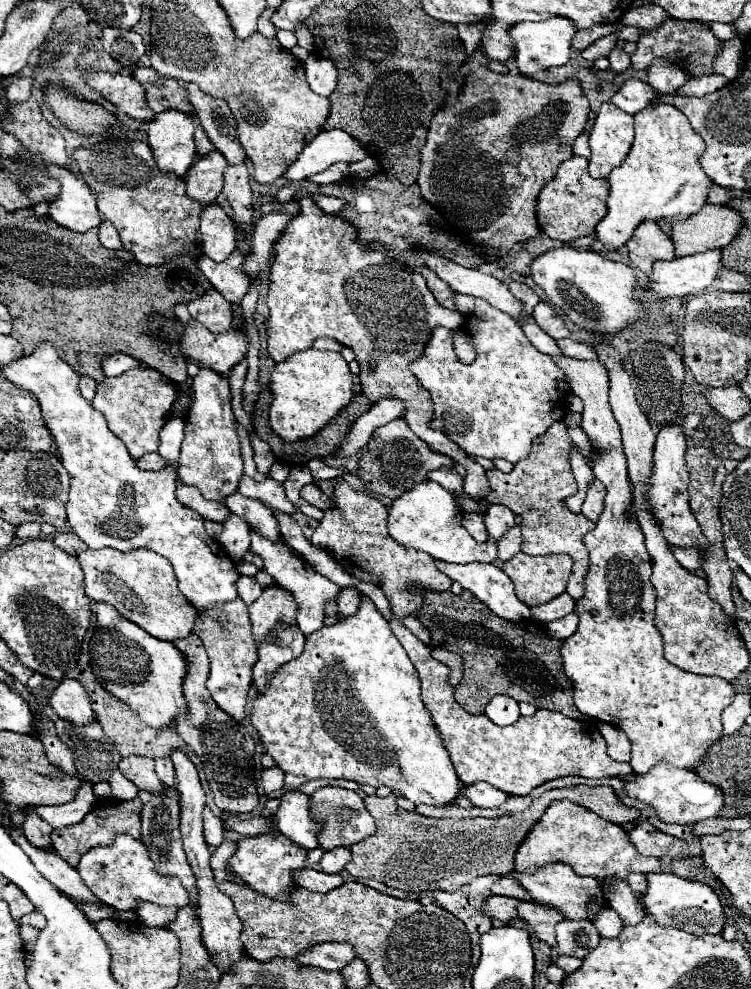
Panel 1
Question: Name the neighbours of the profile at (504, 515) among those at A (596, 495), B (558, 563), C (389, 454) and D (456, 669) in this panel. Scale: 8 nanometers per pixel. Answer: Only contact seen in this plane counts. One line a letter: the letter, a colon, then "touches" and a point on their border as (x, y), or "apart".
A: apart
B: apart
C: apart
D: apart

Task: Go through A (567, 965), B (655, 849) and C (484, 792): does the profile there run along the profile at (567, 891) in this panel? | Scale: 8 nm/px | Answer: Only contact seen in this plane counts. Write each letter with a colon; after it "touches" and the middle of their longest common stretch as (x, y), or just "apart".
A: apart
B: apart
C: apart

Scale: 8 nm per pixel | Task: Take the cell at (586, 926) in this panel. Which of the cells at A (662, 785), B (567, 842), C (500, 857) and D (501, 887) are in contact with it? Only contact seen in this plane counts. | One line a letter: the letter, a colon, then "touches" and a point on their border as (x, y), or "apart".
A: apart
B: apart
C: apart
D: apart

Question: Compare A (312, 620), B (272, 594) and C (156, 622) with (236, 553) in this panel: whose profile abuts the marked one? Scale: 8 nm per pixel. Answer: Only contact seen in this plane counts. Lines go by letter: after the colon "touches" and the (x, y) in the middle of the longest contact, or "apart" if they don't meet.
A: touches (250, 539)
B: apart
C: apart

